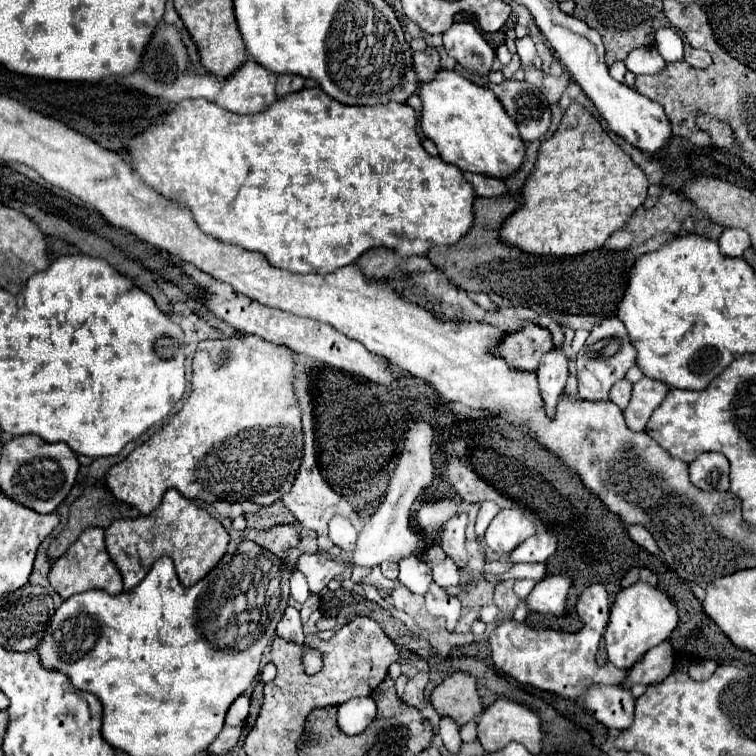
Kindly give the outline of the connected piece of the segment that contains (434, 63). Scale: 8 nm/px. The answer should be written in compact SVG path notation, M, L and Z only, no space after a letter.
M428 47L422 53L414 55L414 67L418 73L420 83L428 83L436 77L436 73L440 71L440 53L436 47Z

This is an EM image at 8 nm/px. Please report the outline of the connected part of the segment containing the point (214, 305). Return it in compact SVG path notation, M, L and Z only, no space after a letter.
M178 263L178 265L182 267L182 271L186 275L196 279L206 289L206 309L212 311L216 317L224 319L228 325L232 325L232 327L248 333L248 335L258 335L264 341L270 341L270 343L276 343L276 345L286 345L296 353L314 357L314 359L318 359L326 365L332 365L336 369L356 373L360 377L366 377L366 379L382 383L382 385L396 385L394 373L390 371L390 365L386 363L384 357L368 353L368 349L364 349L364 345L360 345L358 341L352 341L350 337L340 335L340 331L336 331L332 325L320 323L320 321L314 321L314 319L306 319L306 317L298 317L298 315L292 315L292 313L286 313L286 311L280 311L280 309L274 309L274 307L260 305L258 301L236 293L230 285L216 281L214 277L198 271L190 263Z

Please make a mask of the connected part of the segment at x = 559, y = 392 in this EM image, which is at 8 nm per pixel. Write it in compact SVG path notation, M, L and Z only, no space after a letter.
M552 349L544 353L536 375L538 375L538 387L540 387L546 415L554 417L558 399L566 393L566 381L568 381L566 355L560 349Z

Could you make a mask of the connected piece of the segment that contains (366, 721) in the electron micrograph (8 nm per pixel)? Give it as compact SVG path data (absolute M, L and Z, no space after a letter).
M356 697L338 707L338 725L346 735L362 733L376 717L376 703L372 697Z

